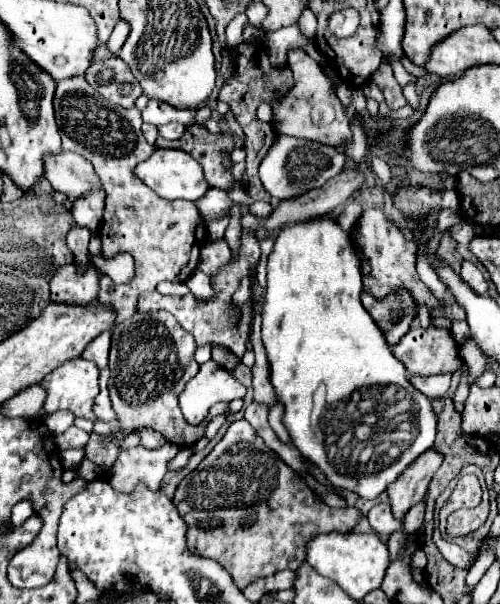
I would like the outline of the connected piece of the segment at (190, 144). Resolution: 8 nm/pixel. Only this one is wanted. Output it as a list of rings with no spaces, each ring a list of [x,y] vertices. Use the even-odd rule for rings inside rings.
[[[194,124],[194,128],[192,126],[186,128],[180,140],[164,140],[162,136],[158,136],[156,146],[158,148],[180,148],[192,154],[194,160],[198,160],[200,166],[204,168],[204,176],[210,186],[216,186],[222,190],[232,188],[232,174],[224,172],[222,168],[222,152],[226,150],[232,152],[236,146],[230,132],[224,132],[218,136],[218,134],[210,134],[206,126]]]

